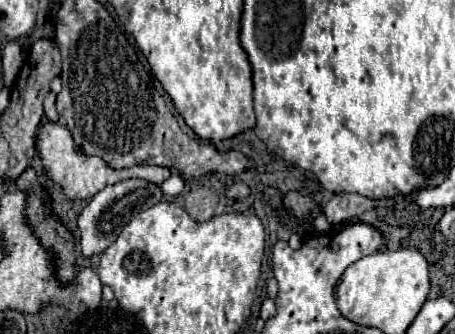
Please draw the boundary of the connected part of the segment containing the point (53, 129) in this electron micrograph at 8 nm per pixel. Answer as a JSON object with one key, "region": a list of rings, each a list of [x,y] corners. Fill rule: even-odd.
{"region":[[[46,122],[40,132],[38,132],[38,140],[36,140],[36,150],[42,158],[42,164],[44,164],[44,170],[48,172],[48,176],[52,180],[56,180],[66,196],[70,200],[84,200],[84,198],[90,198],[94,196],[96,192],[100,192],[104,186],[108,184],[116,184],[120,180],[126,180],[126,178],[144,178],[144,180],[150,180],[154,184],[162,184],[164,180],[170,178],[170,170],[164,168],[164,166],[150,166],[150,164],[134,164],[130,168],[110,168],[100,156],[86,156],[76,144],[74,144],[74,138],[70,136],[70,130],[66,128],[66,124],[62,122]]]}

